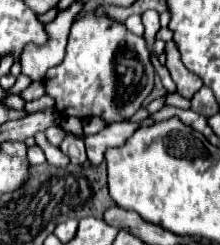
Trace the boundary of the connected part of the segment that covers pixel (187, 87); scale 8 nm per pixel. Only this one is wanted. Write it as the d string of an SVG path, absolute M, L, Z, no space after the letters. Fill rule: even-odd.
M166 42L166 68L176 84L176 92L182 94L186 100L191 100L194 94L203 86L202 80L198 76L194 76L193 72L190 72L182 60L180 60L180 54L178 54L178 48L174 46L174 42Z

